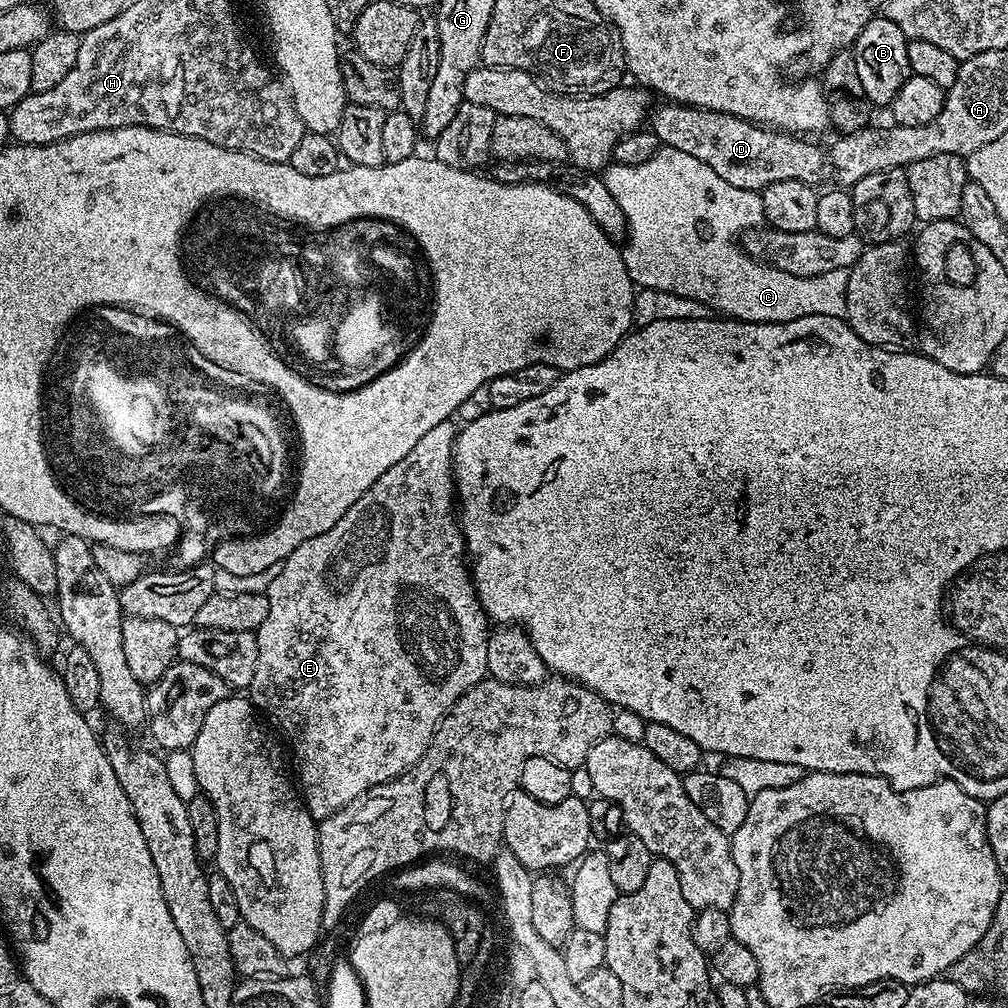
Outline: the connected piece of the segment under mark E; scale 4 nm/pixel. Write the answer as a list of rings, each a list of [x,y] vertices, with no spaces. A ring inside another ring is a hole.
[[[452,420],[442,422],[429,430],[414,445],[414,450],[402,458],[402,462],[394,462],[326,534],[318,534],[318,538],[310,538],[294,550],[279,565],[278,571],[271,577],[266,595],[268,597],[268,613],[266,622],[256,629],[258,642],[258,666],[254,666],[254,678],[250,689],[250,699],[265,717],[269,716],[280,727],[282,735],[288,739],[292,752],[296,755],[296,772],[300,775],[298,788],[302,793],[304,805],[317,822],[354,802],[364,792],[369,792],[374,786],[394,780],[403,772],[415,766],[428,749],[436,729],[444,715],[453,708],[478,681],[488,676],[488,637],[490,621],[480,605],[470,575],[470,564],[466,559],[464,534],[460,530],[460,521],[454,511],[454,481],[452,479],[452,447],[456,441],[457,425]]]

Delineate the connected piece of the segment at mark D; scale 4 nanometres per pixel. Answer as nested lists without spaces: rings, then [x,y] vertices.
[[[664,102],[660,109],[653,111],[650,116],[650,130],[659,138],[661,145],[673,148],[674,150],[682,150],[682,154],[690,154],[694,158],[698,158],[698,162],[706,162],[710,166],[710,170],[714,170],[714,174],[718,174],[718,178],[726,178],[726,182],[730,182],[730,186],[738,186],[742,190],[750,190],[751,192],[760,192],[766,186],[770,186],[774,182],[790,182],[797,180],[798,182],[806,182],[807,184],[816,186],[819,185],[819,180],[823,178],[824,172],[826,176],[826,169],[829,167],[830,160],[824,152],[816,144],[811,144],[811,139],[801,138],[796,134],[789,134],[786,132],[777,132],[767,126],[752,124],[749,120],[743,120],[737,116],[730,114],[722,114],[721,112],[710,112],[706,108],[694,108],[686,104],[678,104],[675,102]]]

